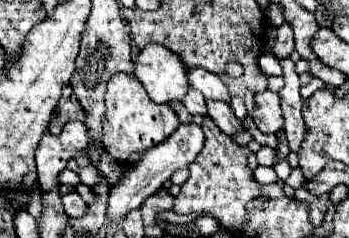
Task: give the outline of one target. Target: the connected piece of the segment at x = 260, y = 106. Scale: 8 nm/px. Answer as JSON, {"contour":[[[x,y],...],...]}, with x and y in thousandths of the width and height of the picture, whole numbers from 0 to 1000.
{"contour":[[[756,378],[728,395],[728,513],[745,555],[791,563],[808,546],[808,462],[802,462],[802,403],[791,387]]]}

